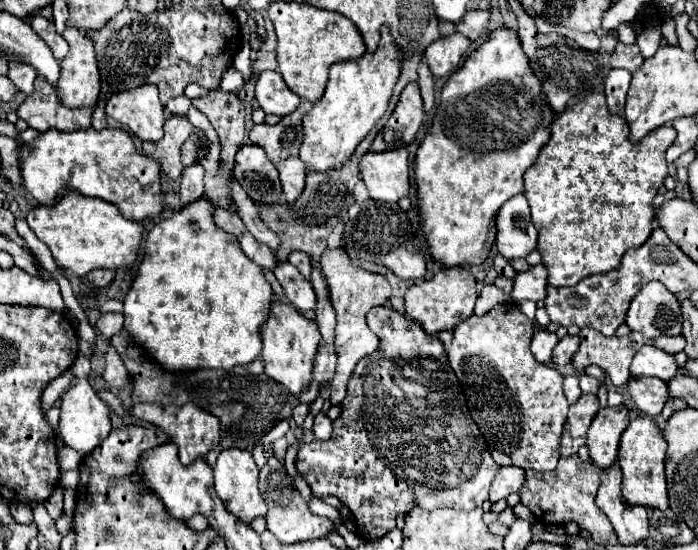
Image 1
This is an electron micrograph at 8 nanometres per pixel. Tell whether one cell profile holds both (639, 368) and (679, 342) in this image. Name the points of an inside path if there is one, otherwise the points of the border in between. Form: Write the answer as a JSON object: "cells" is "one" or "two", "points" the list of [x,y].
{"cells":"two","points":[[651,342],[654,346],[656,346],[656,348],[660,348],[660,350],[664,350],[664,352],[669,352],[670,354],[675,355]]}

